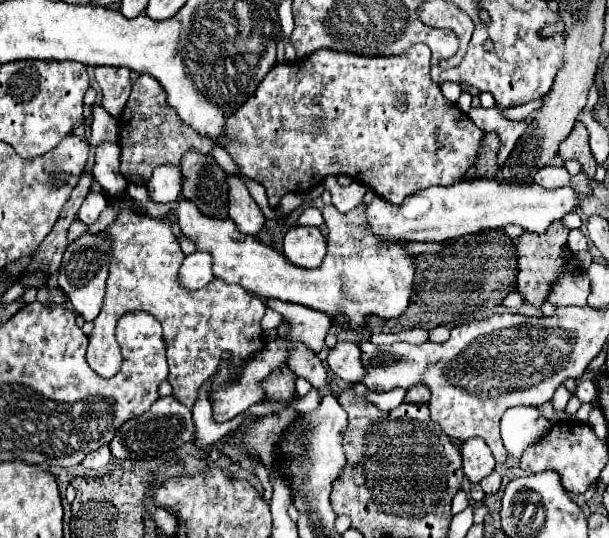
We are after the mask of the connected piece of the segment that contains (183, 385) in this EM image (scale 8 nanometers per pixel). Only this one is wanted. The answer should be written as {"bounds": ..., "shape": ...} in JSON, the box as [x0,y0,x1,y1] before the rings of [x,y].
{"bounds":[87,192,265,408],"shape":[[[127,192],[113,198],[119,204],[119,214],[111,226],[101,230],[111,240],[111,264],[105,300],[99,316],[95,318],[95,330],[89,336],[87,362],[103,378],[111,378],[121,368],[121,352],[115,342],[115,324],[119,316],[145,310],[155,316],[163,326],[163,338],[167,344],[169,382],[173,396],[185,406],[193,408],[197,390],[217,370],[217,362],[223,352],[229,352],[235,362],[245,360],[263,348],[263,332],[259,322],[265,314],[265,304],[243,290],[241,286],[225,284],[215,278],[201,290],[185,290],[179,286],[177,270],[183,262],[181,246],[173,234],[173,216],[153,220],[133,208],[133,200]]]}

